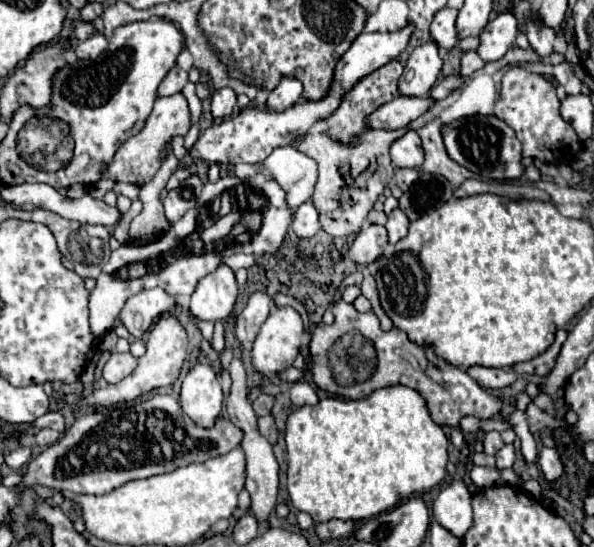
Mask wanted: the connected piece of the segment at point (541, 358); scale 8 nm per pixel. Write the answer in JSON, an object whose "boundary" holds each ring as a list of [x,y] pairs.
{"boundary":[[[557,330],[557,336],[555,336],[555,342],[543,352],[539,354],[537,358],[533,360],[527,360],[527,362],[519,362],[513,366],[515,372],[521,372],[521,374],[537,374],[537,376],[547,376],[549,370],[555,366],[555,360],[557,360],[557,354],[561,350],[561,344],[565,342],[567,338],[567,330]]]}

